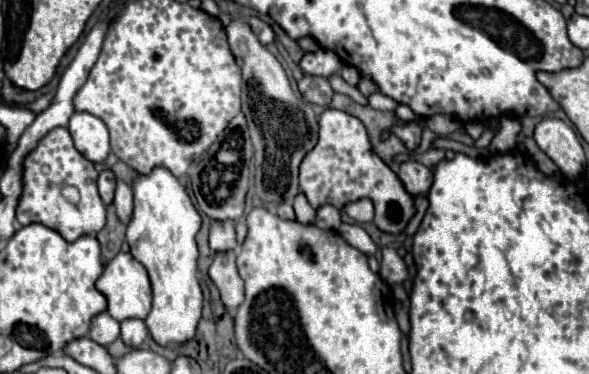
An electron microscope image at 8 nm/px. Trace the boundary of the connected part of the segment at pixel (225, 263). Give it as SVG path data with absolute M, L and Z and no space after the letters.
M235 252L215 254L215 260L209 268L209 278L219 288L225 308L229 312L235 312L243 302L243 280L237 274Z

